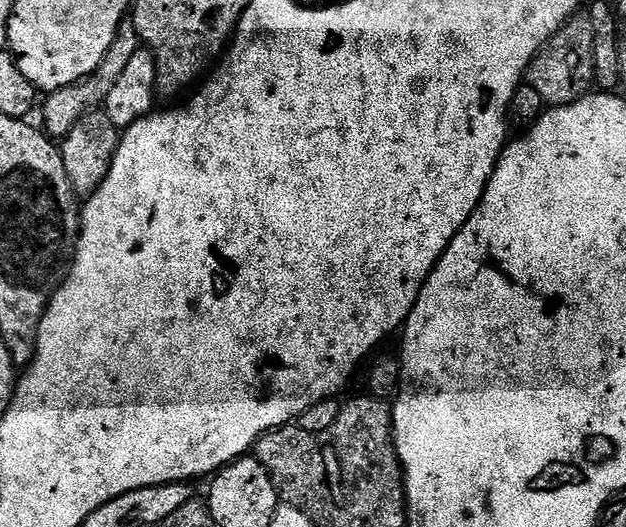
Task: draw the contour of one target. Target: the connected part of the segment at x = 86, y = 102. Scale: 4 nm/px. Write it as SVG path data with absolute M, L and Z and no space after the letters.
M123 21L121 28L116 32L116 40L112 40L112 48L104 52L104 60L100 60L96 72L92 72L87 78L80 79L76 84L68 84L64 88L49 91L45 95L46 103L44 98L40 106L41 129L49 137L61 140L68 136L68 132L72 132L72 128L76 128L76 124L80 124L80 120L84 120L84 116L101 111L105 107L108 92L112 92L116 80L120 80L120 76L124 73L124 67L132 60L132 56L136 56L139 49L138 33L133 21Z

